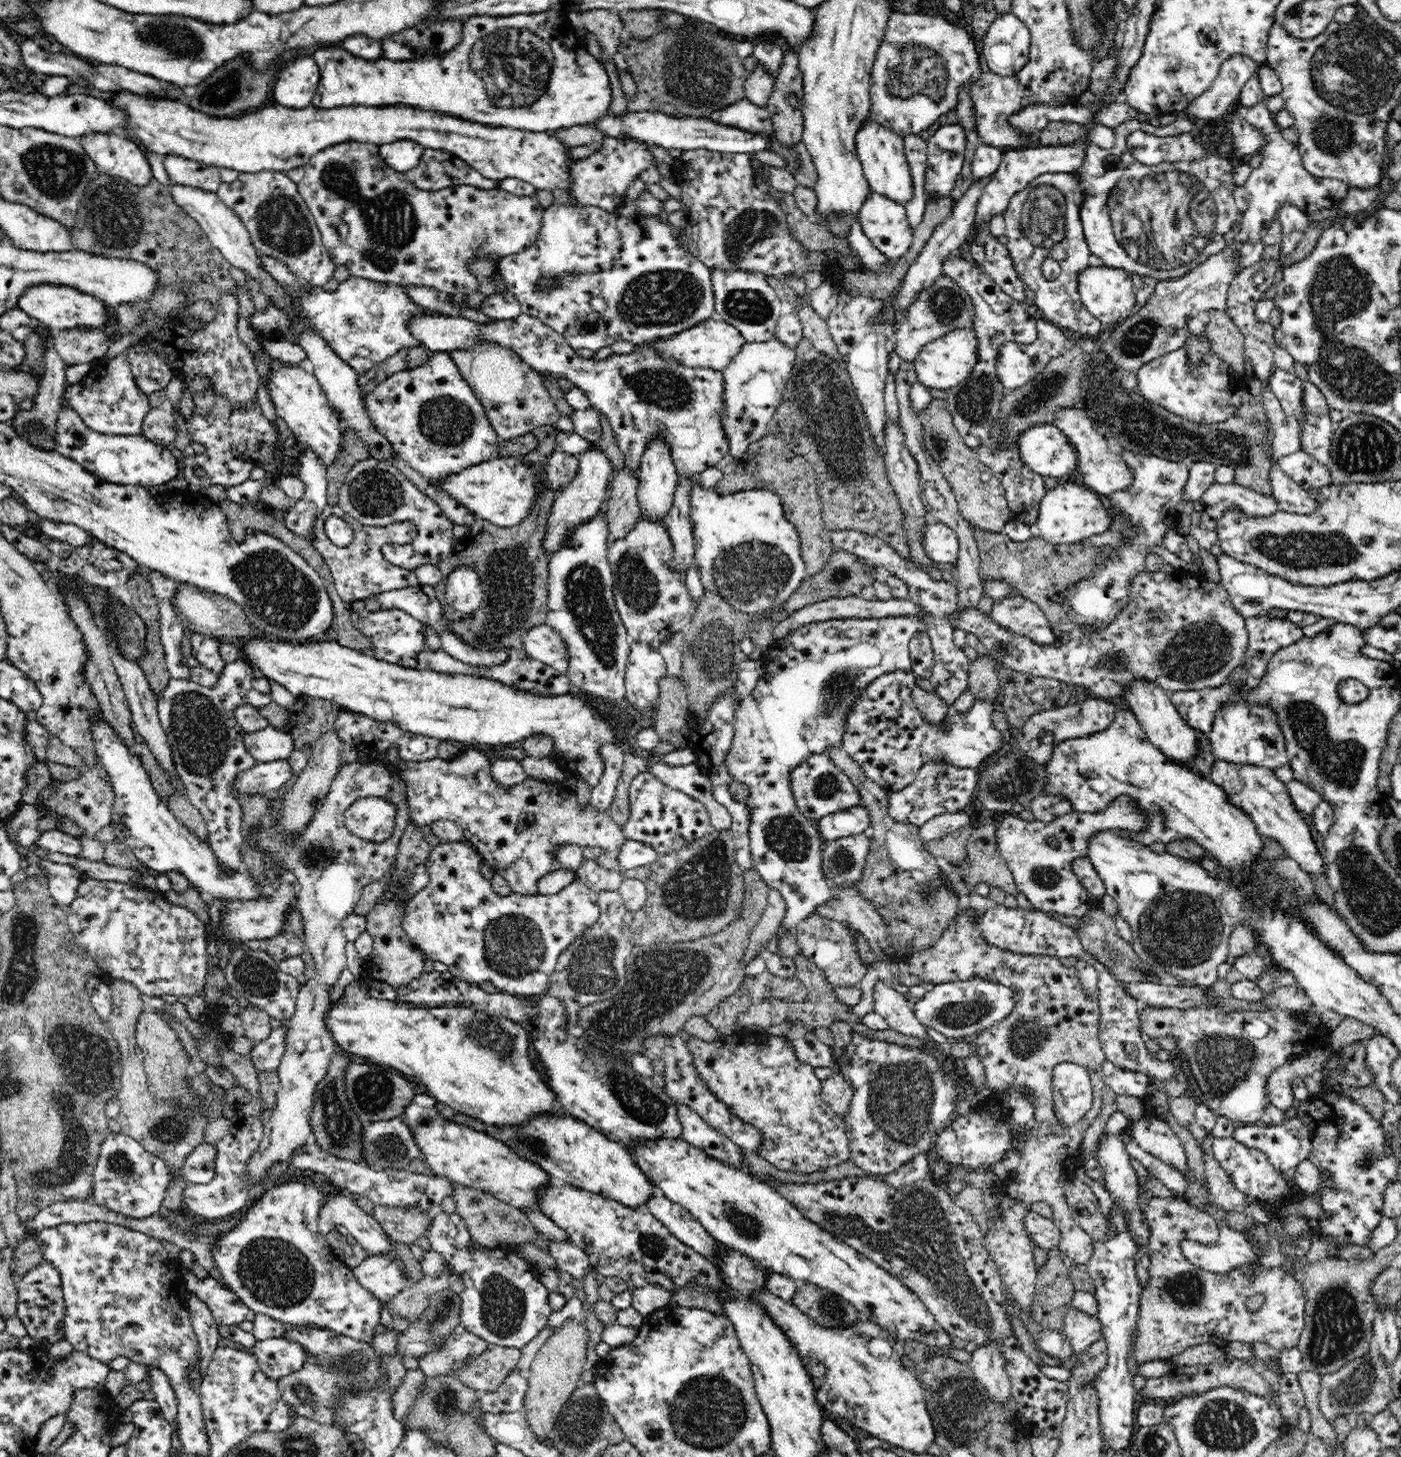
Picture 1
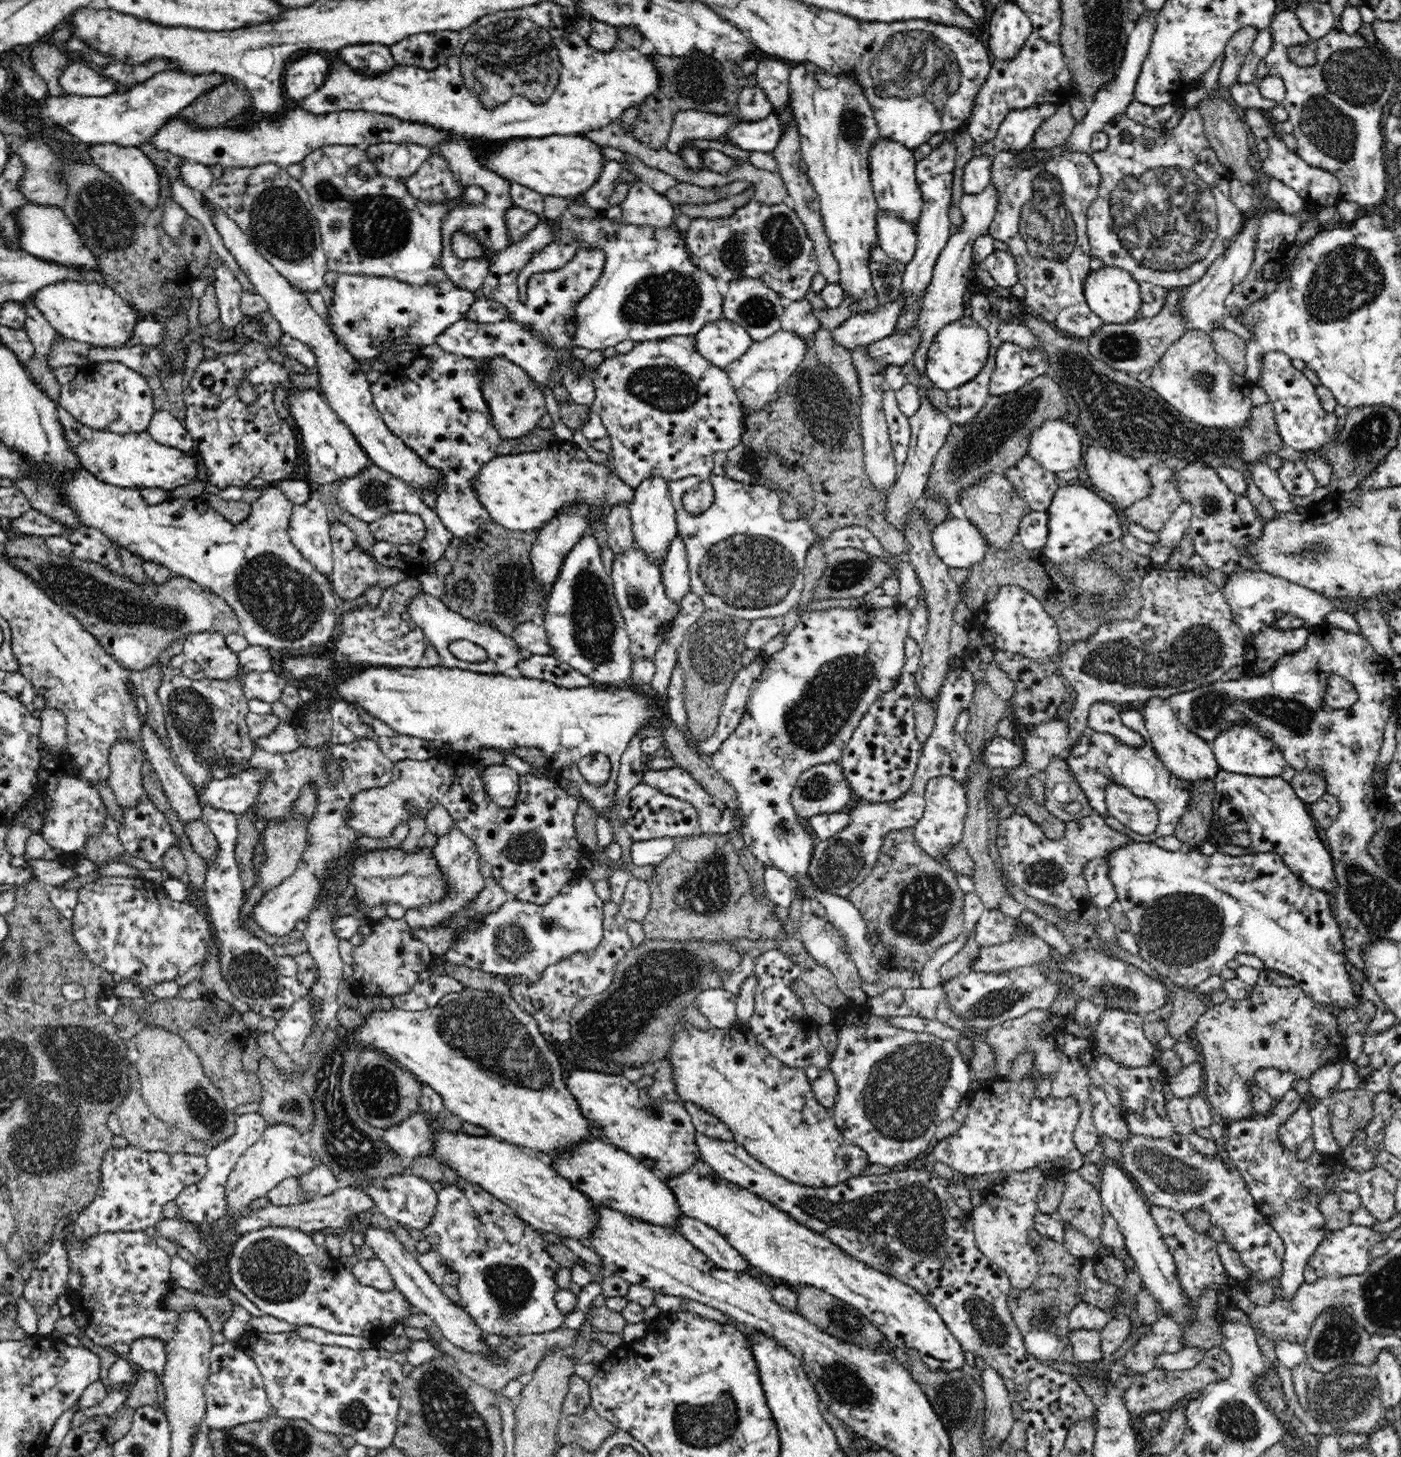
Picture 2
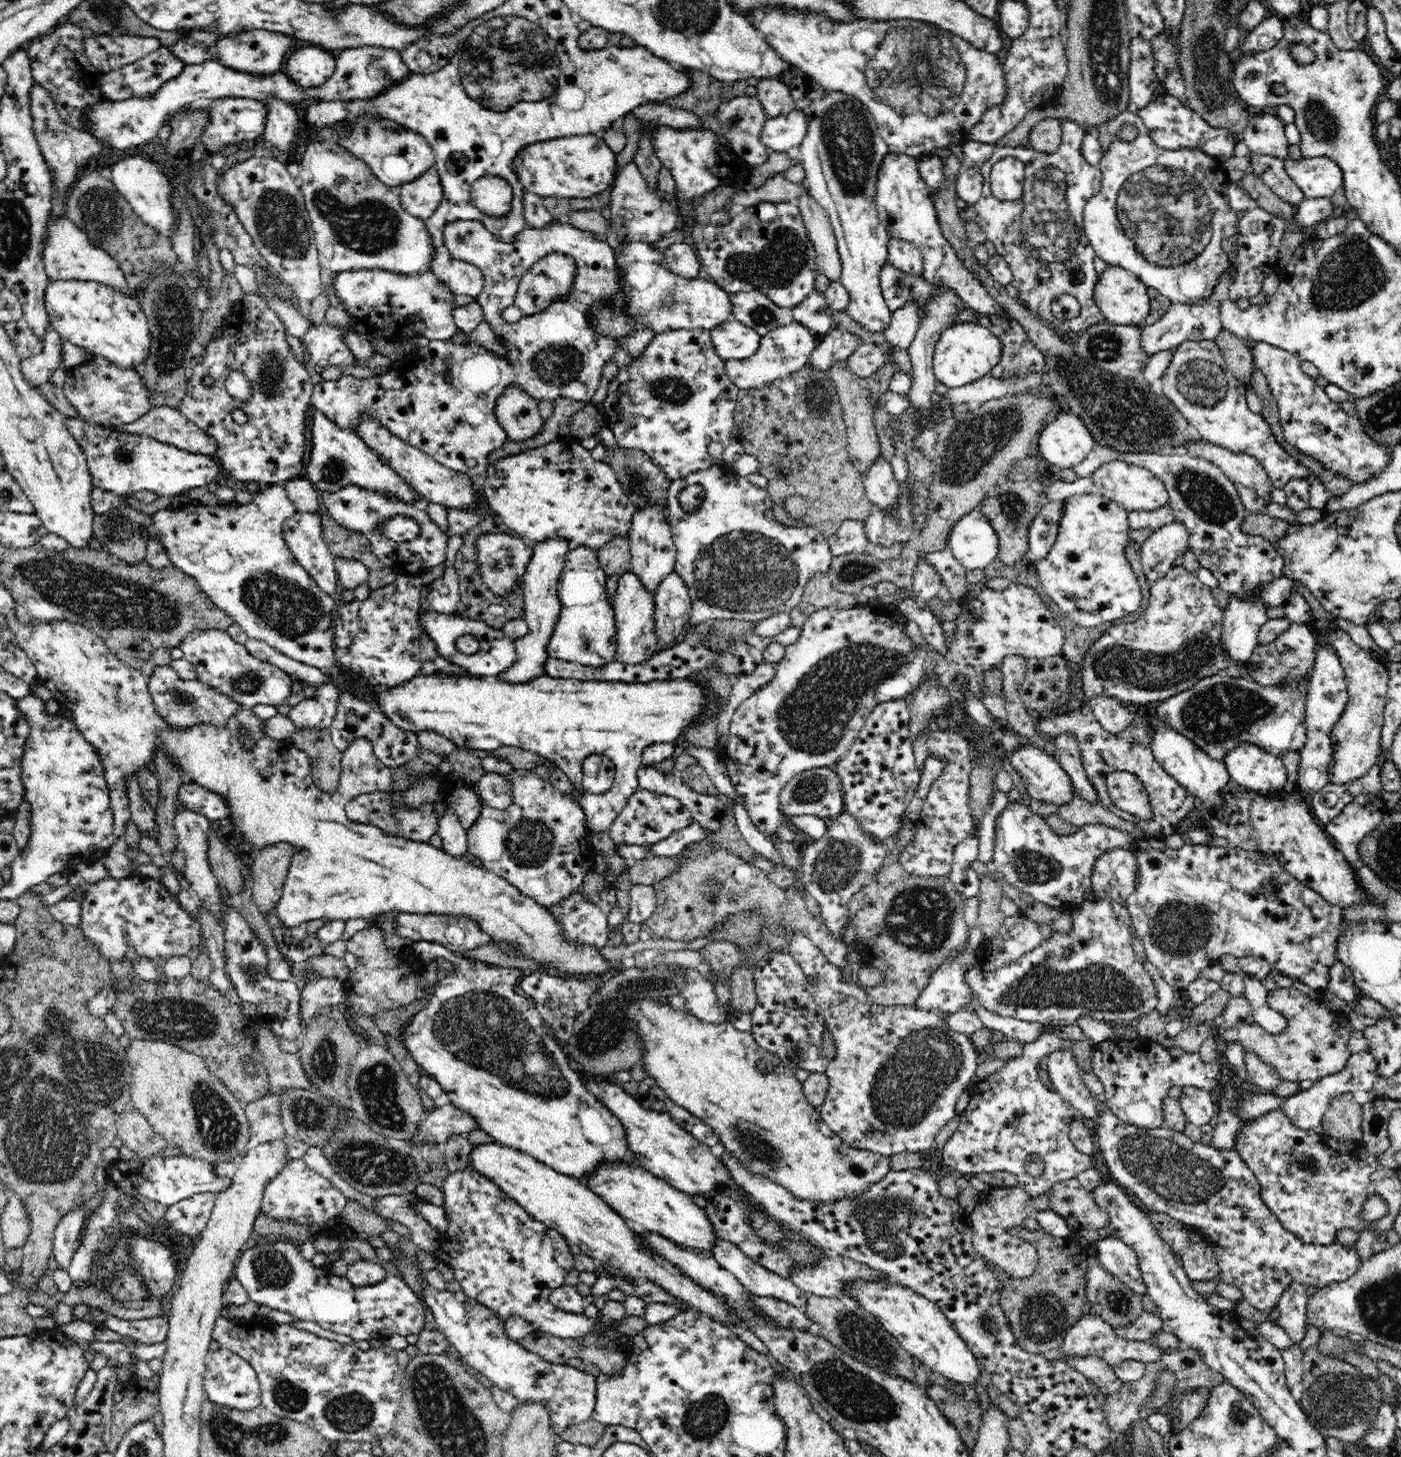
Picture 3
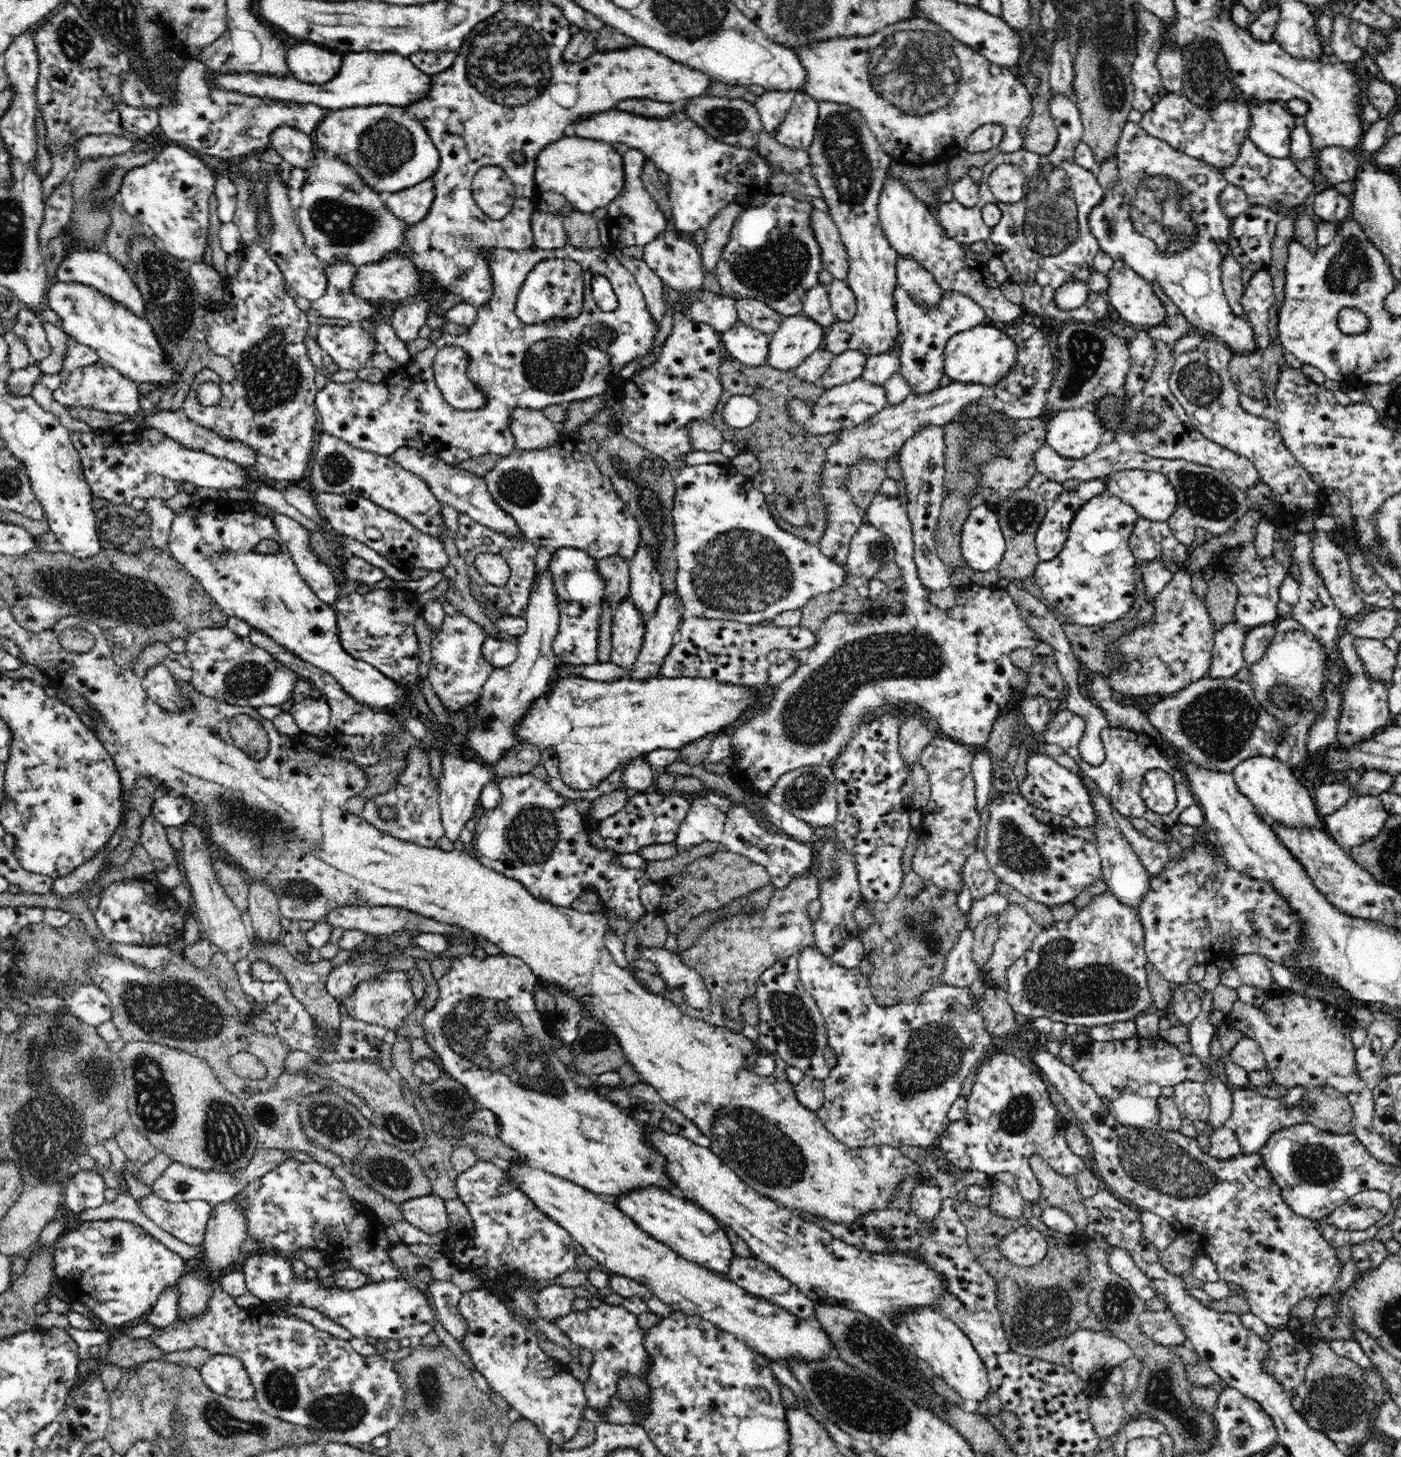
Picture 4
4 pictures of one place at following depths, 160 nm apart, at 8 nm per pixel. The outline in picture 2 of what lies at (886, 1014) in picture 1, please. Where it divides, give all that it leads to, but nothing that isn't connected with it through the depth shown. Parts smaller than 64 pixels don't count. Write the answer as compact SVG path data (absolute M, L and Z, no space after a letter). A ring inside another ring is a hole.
M864 605L860 606L856 610L846 610L844 608L837 607L826 611L814 611L802 614L800 623L796 624L796 628L794 628L794 630L785 637L786 642L784 644L784 649L770 655L770 660L768 660L768 664L766 664L766 668L762 672L762 675L754 682L752 688L750 688L750 696L748 696L748 700L746 700L746 708L742 718L740 719L739 725L734 729L734 732L732 732L732 734L730 734L730 736L722 742L720 750L718 750L718 752L714 752L709 759L716 771L718 771L720 775L722 775L728 783L732 785L733 790L736 791L736 800L738 802L736 809L738 811L738 815L740 815L741 822L741 843L745 844L749 848L749 851L764 866L773 866L774 868L785 872L789 878L792 878L792 880L796 882L798 892L800 892L805 899L805 903L807 903L810 898L815 898L823 904L827 912L826 919L845 939L848 954L850 954L850 958L852 958L854 966L859 969L860 978L863 982L868 982L868 984L878 984L878 982L880 982L880 971L882 966L880 961L878 961L878 958L874 956L872 945L868 942L868 935L863 916L861 915L861 912L851 902L849 902L847 897L825 894L814 887L813 881L810 880L808 876L808 866L809 861L812 858L814 842L812 841L812 836L804 830L804 828L802 828L802 824L798 822L799 816L796 814L796 809L792 806L790 796L793 788L796 788L799 776L804 771L815 767L817 764L839 761L843 752L847 750L848 744L851 743L853 732L856 728L858 728L860 719L866 714L866 711L870 708L871 704L874 703L875 700L882 694L891 691L899 681L899 678L902 675L902 670L905 666L905 641L907 638L906 636L902 636L902 630L894 630L894 613L894 608L884 607L880 608L880 610L874 610Z

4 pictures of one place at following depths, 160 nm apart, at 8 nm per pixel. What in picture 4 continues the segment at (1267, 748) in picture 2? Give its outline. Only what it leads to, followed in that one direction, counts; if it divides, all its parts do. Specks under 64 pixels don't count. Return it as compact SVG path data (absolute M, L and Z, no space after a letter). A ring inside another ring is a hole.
M1252 756L1238 763L1232 775L1243 796L1249 799L1260 815L1272 821L1277 827L1281 825L1293 830L1322 827L1323 816L1317 811L1315 800L1312 799L1308 789L1294 776L1289 765L1275 757Z

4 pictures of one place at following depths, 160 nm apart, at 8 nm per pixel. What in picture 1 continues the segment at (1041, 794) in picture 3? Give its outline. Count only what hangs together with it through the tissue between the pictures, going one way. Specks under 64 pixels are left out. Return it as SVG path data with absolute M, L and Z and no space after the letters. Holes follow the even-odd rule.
M912 671L890 672L888 675L880 676L856 700L844 731L842 749L862 767L863 773L872 779L872 782L878 783L890 794L912 784L916 773L929 759L943 758L944 761L950 761L960 768L975 769L990 756L994 757L1003 743L1001 732L992 724L992 712L1000 707L996 702L975 699L966 712L954 711L948 718L944 717L941 721L948 719L946 724L926 723L911 695L916 688L915 683L916 674Z

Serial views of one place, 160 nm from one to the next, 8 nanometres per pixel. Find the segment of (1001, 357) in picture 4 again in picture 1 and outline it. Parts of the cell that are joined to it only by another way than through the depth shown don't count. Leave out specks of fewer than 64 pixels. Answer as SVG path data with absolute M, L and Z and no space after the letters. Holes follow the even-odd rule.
M974 327L954 329L936 340L925 344L913 363L917 379L924 386L947 391L960 381L966 380L975 367L978 355L979 341Z

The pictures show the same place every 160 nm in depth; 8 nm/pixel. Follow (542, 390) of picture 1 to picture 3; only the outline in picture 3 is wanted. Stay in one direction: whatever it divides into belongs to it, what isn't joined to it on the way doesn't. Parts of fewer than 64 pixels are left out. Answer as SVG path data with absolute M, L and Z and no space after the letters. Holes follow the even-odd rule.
M516 387L508 388L497 403L495 415L503 429L507 432L507 438L510 441L520 442L528 440L532 436L542 431L545 421L539 413L539 404L537 400L525 394L522 390L517 390Z

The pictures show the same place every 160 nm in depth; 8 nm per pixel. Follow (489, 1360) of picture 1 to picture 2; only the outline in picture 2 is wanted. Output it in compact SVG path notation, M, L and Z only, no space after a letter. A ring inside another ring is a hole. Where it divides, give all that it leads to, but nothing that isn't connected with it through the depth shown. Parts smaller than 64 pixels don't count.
M409 1306L409 1315L404 1316L400 1320L404 1328L406 1326L414 1328L423 1328L430 1335L429 1340L433 1342L436 1348L437 1355L442 1358L446 1356L447 1360L456 1366L456 1369L460 1373L471 1377L478 1384L483 1385L484 1388L492 1391L498 1391L504 1389L506 1384L512 1379L517 1378L517 1376L522 1376L524 1374L533 1372L541 1364L543 1355L548 1351L560 1347L562 1349L572 1346L574 1344L574 1336L577 1335L578 1330L576 1329L554 1329L548 1332L543 1332L542 1334L524 1334L524 1336L512 1336L512 1338L505 1337L504 1340L496 1347L498 1355L500 1355L500 1363L490 1363L489 1360L481 1360L479 1355L467 1354L462 1350L453 1346L452 1343L448 1342L448 1339L444 1338L438 1330L436 1323L429 1318L428 1315L424 1314L422 1311L418 1310L416 1306Z

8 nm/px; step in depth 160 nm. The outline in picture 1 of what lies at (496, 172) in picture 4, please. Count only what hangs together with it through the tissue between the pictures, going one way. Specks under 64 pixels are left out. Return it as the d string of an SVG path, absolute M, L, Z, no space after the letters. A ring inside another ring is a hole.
M344 142L335 144L335 146L324 148L321 152L314 154L308 164L304 167L304 178L297 183L300 197L304 198L304 202L311 211L311 216L315 217L315 224L318 225L319 234L322 236L323 246L329 252L331 261L337 266L345 266L350 271L351 276L374 280L388 284L400 284L403 286L418 285L434 288L440 292L450 294L467 293L473 295L478 292L478 280L473 278L466 269L466 262L474 256L487 256L487 258L496 258L496 256L504 257L516 255L522 252L536 240L542 224L544 207L539 204L537 198L530 196L513 196L512 194L501 190L498 186L490 190L482 190L476 186L468 186L464 184L460 187L444 188L443 191L428 192L419 190L409 183L406 173L400 173L389 169L389 167L381 160L379 154L379 146L370 143L352 143Z

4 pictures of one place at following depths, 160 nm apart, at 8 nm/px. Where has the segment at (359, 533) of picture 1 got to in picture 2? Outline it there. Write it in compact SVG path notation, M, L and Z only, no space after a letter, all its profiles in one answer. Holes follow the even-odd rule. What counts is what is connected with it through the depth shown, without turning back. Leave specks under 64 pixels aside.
M390 512L369 523L369 529L376 541L386 540L394 544L420 543L427 533L422 518L410 512ZM334 521L329 523L329 532L331 535L331 547L333 552L333 569L331 580L333 590L344 600L344 603L356 601L358 596L362 596L370 586L379 586L388 588L390 585L398 584L406 580L407 576L396 567L389 567L377 562L373 555L364 553L360 547L356 547L356 535L348 525Z

